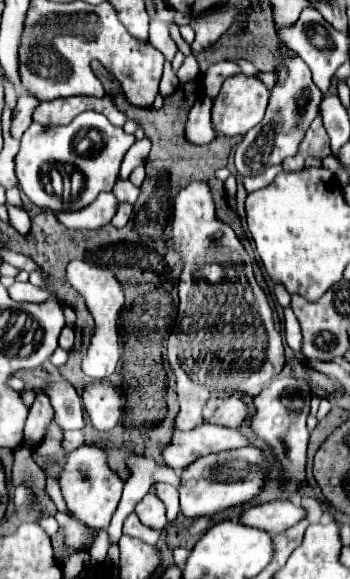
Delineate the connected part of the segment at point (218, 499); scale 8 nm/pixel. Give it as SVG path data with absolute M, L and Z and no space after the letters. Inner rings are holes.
M253 446L197 458L197 462L191 462L187 468L181 470L181 486L179 486L181 514L185 518L211 516L231 506L243 506L251 502L263 488L261 464L263 464L263 450ZM249 466L251 466L251 480L249 480Z

